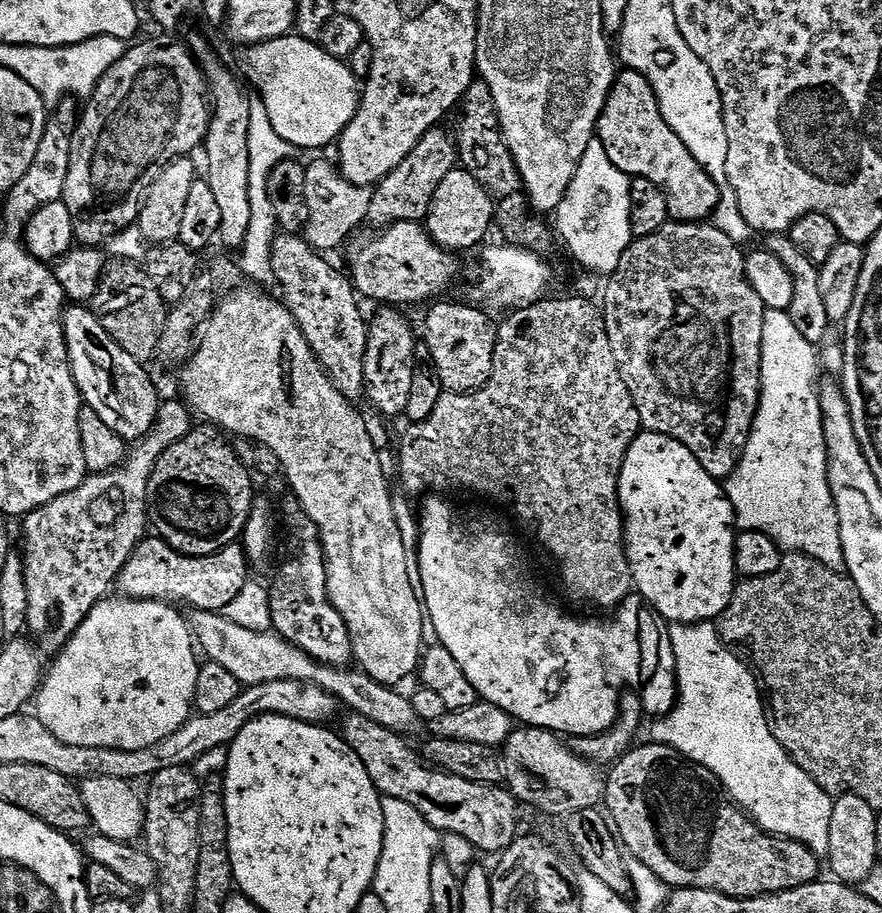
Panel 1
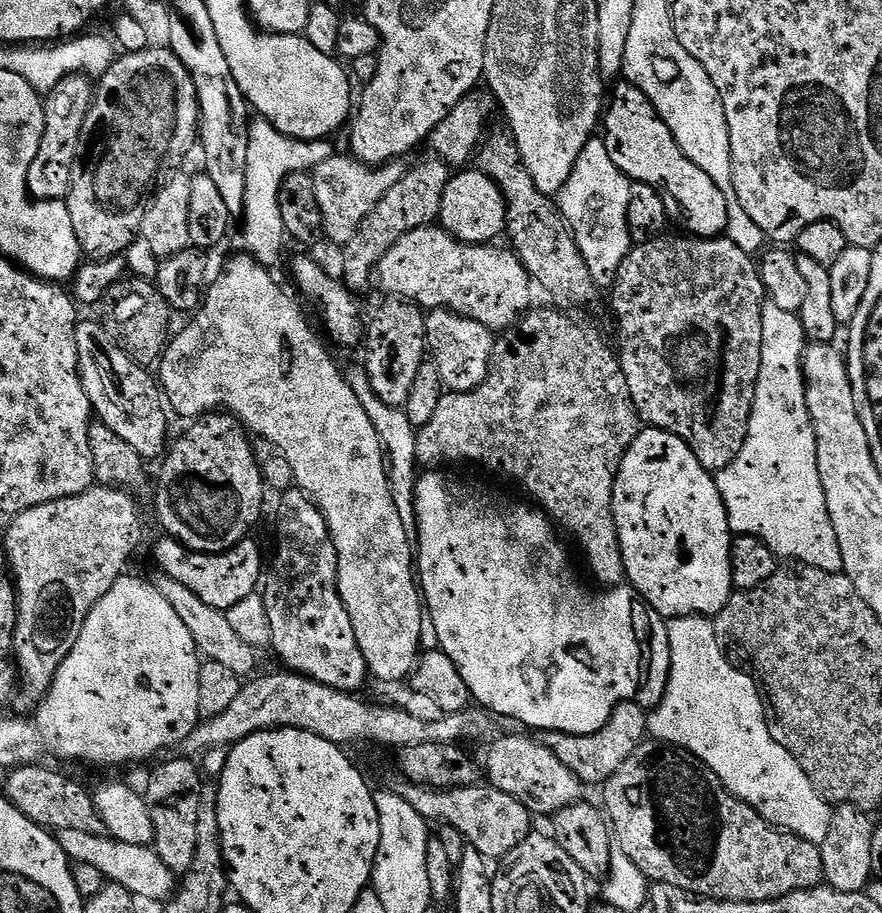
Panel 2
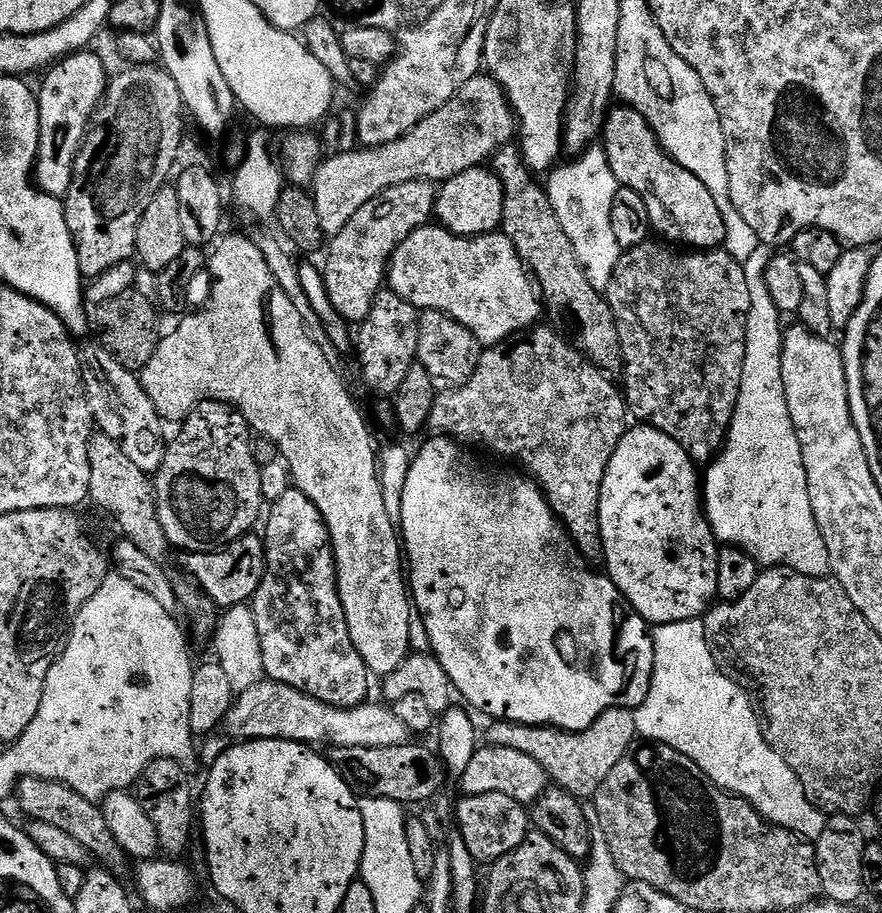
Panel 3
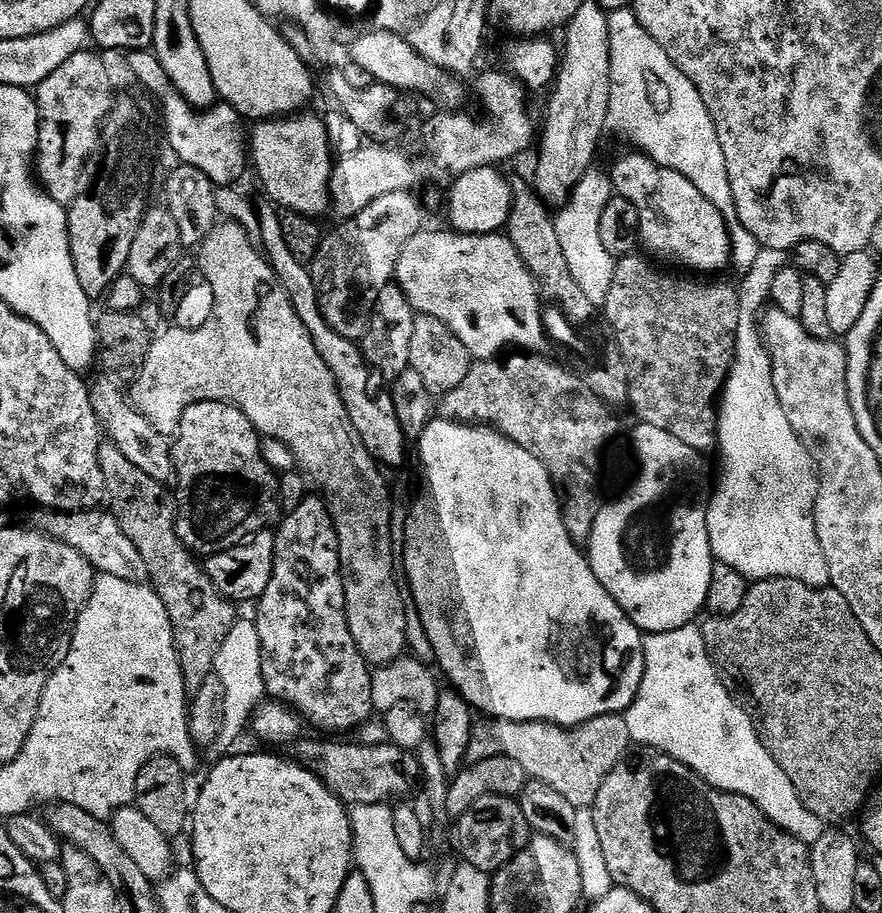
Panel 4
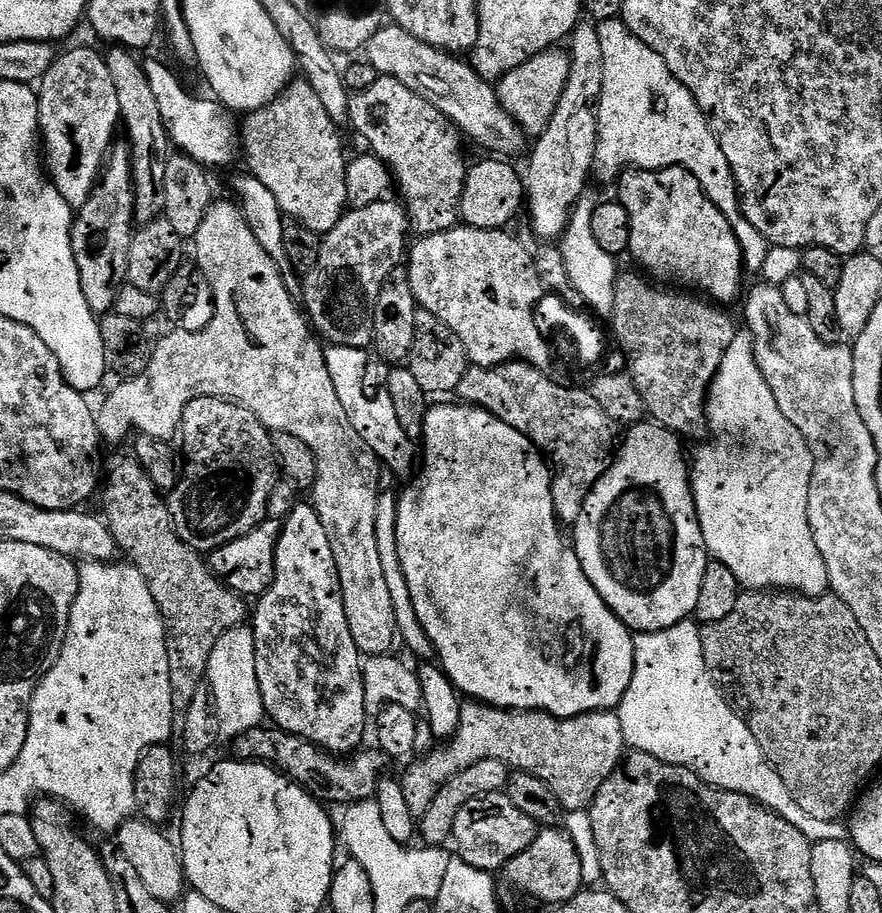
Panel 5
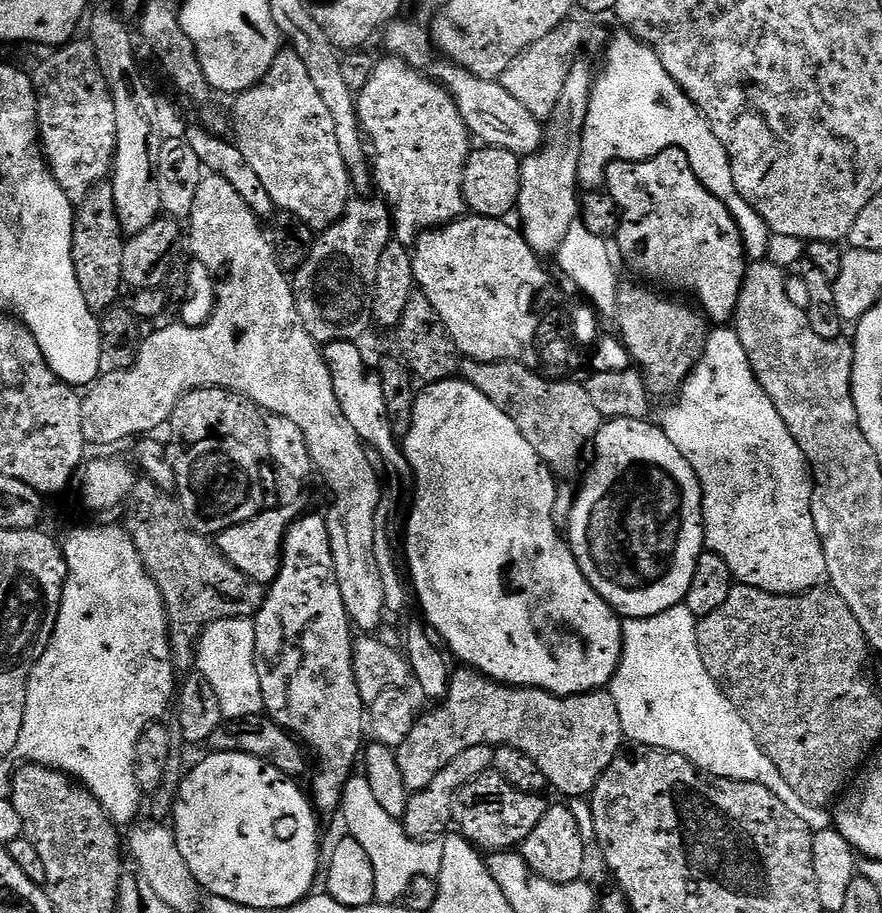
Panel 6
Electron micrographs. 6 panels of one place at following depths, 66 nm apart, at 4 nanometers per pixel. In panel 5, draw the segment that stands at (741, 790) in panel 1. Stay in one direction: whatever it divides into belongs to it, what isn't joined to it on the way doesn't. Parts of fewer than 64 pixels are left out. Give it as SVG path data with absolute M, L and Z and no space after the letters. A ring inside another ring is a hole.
M685 618L675 626L660 632L640 632L635 637L634 678L630 678L630 690L626 690L618 709L627 747L658 757L667 764L691 768L711 787L721 790L743 789L765 808L771 808L786 822L790 822L790 826L794 826L810 842L841 839L839 823L823 824L818 818L810 818L810 814L806 814L802 806L798 806L798 802L792 797L790 790L786 790L782 778L774 771L764 756L764 751L758 746L754 734L748 728L747 719L731 703L728 705L723 700L725 697L709 674L704 661L701 631L701 627L695 621Z

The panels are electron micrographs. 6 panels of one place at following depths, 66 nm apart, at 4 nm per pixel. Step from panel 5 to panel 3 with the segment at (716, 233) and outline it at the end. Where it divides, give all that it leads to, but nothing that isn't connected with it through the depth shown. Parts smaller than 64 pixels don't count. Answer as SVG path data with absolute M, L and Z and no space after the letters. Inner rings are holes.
M616 106L609 111L604 121L602 147L608 156L610 170L614 170L614 178L621 188L636 191L648 202L651 227L656 232L660 231L665 241L692 250L711 250L723 245L724 223L718 202L714 202L714 194L710 194L710 190L706 190L706 186L702 186L690 170L674 162L674 158L664 151L656 139L652 127L634 109Z

